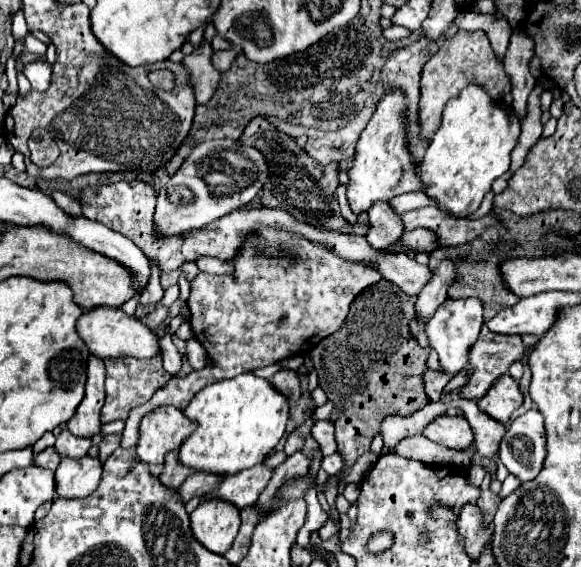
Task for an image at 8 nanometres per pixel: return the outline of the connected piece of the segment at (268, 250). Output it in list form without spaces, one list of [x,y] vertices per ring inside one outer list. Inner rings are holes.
[[[260,227],[256,235],[250,235],[244,241],[244,247],[234,257],[232,263],[236,265],[236,271],[232,275],[200,273],[192,281],[190,297],[188,297],[190,325],[194,329],[196,339],[204,345],[210,359],[214,361],[214,367],[194,371],[188,377],[172,377],[166,387],[162,387],[154,393],[152,401],[132,409],[126,419],[126,427],[122,431],[122,441],[120,441],[122,447],[136,445],[138,425],[146,413],[152,413],[162,405],[172,405],[172,407],[184,409],[184,407],[188,407],[192,397],[206,385],[212,385],[212,383],[224,381],[224,379],[232,379],[250,369],[278,363],[280,359],[286,359],[292,355],[308,353],[324,337],[328,337],[328,335],[336,333],[336,329],[340,329],[340,325],[344,323],[344,317],[348,315],[348,307],[356,299],[356,295],[362,289],[366,289],[368,285],[382,279],[376,269],[370,269],[370,267],[364,269],[364,265],[342,261],[334,253],[328,253],[326,249],[320,249],[302,237],[296,237],[296,235],[284,233],[284,231],[266,229],[266,227]]]

